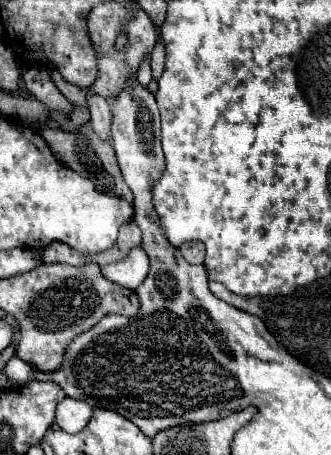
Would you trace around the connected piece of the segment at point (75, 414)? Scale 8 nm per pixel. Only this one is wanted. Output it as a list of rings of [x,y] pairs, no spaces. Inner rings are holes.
[[[67,396],[57,404],[57,424],[61,430],[69,434],[77,434],[87,426],[91,412],[93,410],[87,402]]]

